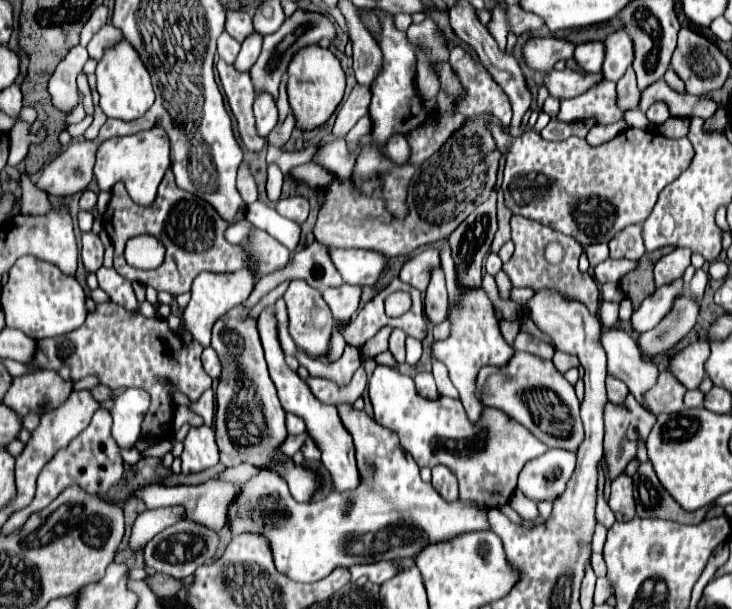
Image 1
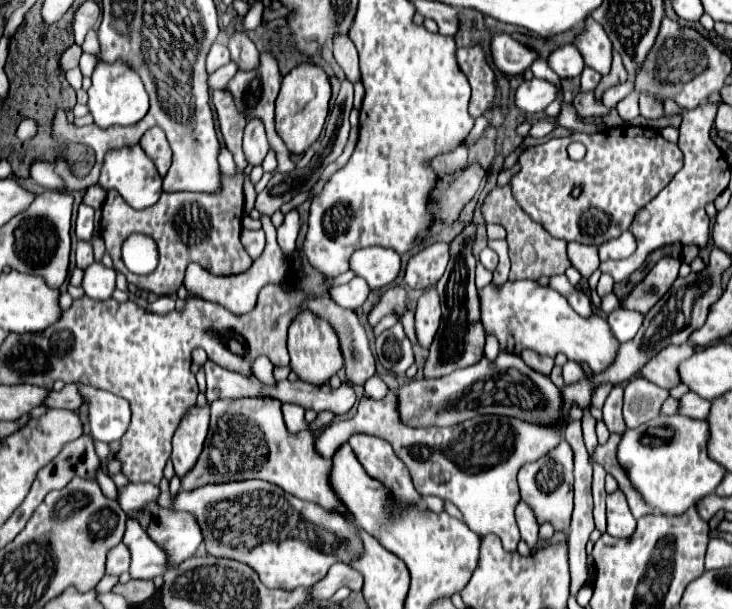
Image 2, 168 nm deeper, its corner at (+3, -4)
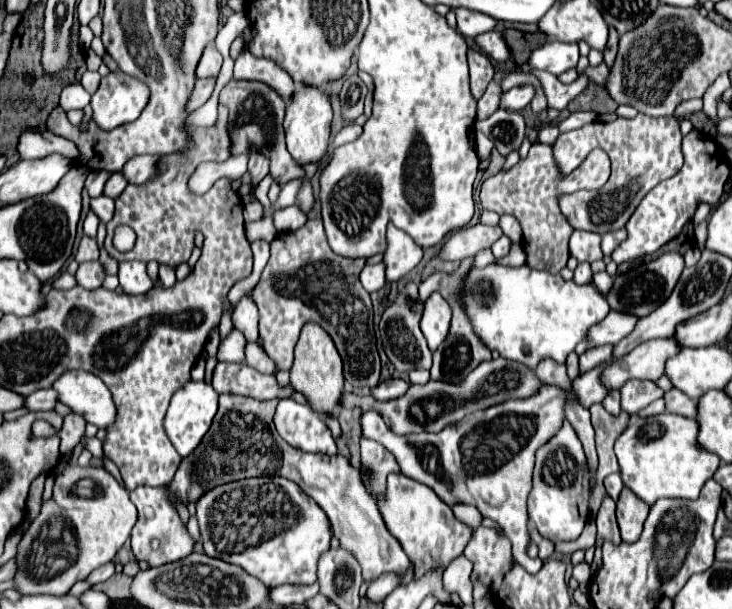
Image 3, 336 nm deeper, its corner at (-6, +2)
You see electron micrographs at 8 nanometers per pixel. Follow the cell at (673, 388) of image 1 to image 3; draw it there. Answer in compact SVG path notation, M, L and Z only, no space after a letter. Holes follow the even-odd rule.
M629 380L621 388L621 408L633 416L637 416L643 408L647 408L653 400L663 398L663 390L651 380Z

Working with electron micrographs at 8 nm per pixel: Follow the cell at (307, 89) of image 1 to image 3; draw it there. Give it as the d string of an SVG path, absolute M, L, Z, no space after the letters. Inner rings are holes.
M301 84L297 88L297 92L291 96L289 104L287 104L287 112L285 112L285 136L287 136L287 150L291 152L291 156L299 162L315 162L319 158L323 158L327 146L329 146L329 130L331 130L331 120L333 120L333 108L329 102L329 96L315 88L315 86L307 86Z

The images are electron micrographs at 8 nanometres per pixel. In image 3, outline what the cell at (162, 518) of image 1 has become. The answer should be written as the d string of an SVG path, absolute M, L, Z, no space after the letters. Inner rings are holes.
M111 560L111 562L107 562L105 566L97 568L97 570L87 578L87 582L97 584L97 582L105 582L105 580L109 580L109 578L115 574L115 564L117 564L117 560Z

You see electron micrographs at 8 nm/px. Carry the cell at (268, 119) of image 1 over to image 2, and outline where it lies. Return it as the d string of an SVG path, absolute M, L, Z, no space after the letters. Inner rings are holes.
M250 120L244 130L244 156L250 166L260 166L268 154L268 140L264 124L260 120Z

